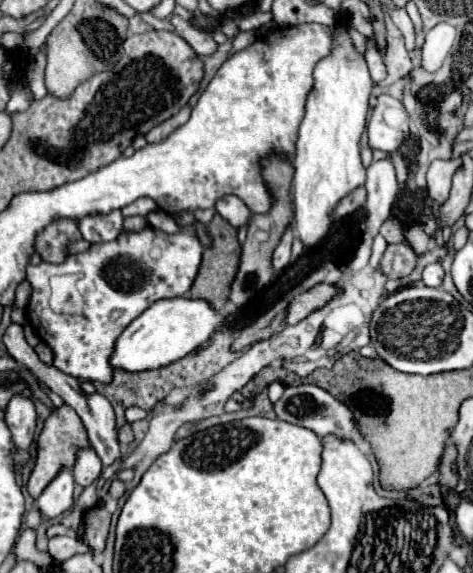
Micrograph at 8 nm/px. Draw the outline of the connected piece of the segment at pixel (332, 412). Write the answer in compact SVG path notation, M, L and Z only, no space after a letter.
M313 384L285 386L285 392L273 404L273 410L275 410L279 420L309 428L321 438L335 432L337 436L343 436L343 438L349 438L349 440L355 440L355 442L363 440L363 436L359 436L359 430L355 428L355 420L351 420L351 410L345 404L339 404L327 390L323 390L319 386L313 386Z

